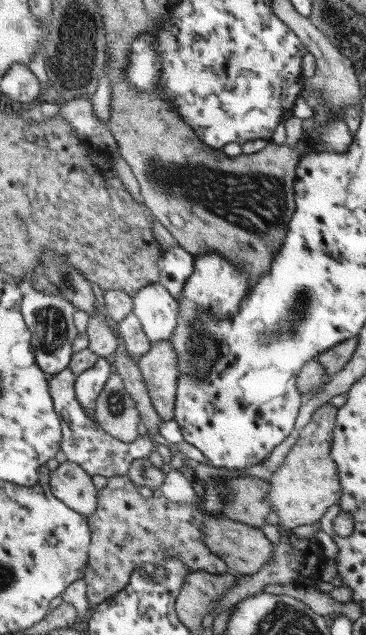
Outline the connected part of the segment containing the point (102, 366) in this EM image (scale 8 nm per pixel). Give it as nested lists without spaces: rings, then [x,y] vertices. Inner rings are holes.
[[[101,357],[96,365],[78,375],[75,390],[76,398],[83,404],[83,409],[98,423],[95,406],[105,390],[106,384],[115,372],[111,359]]]

